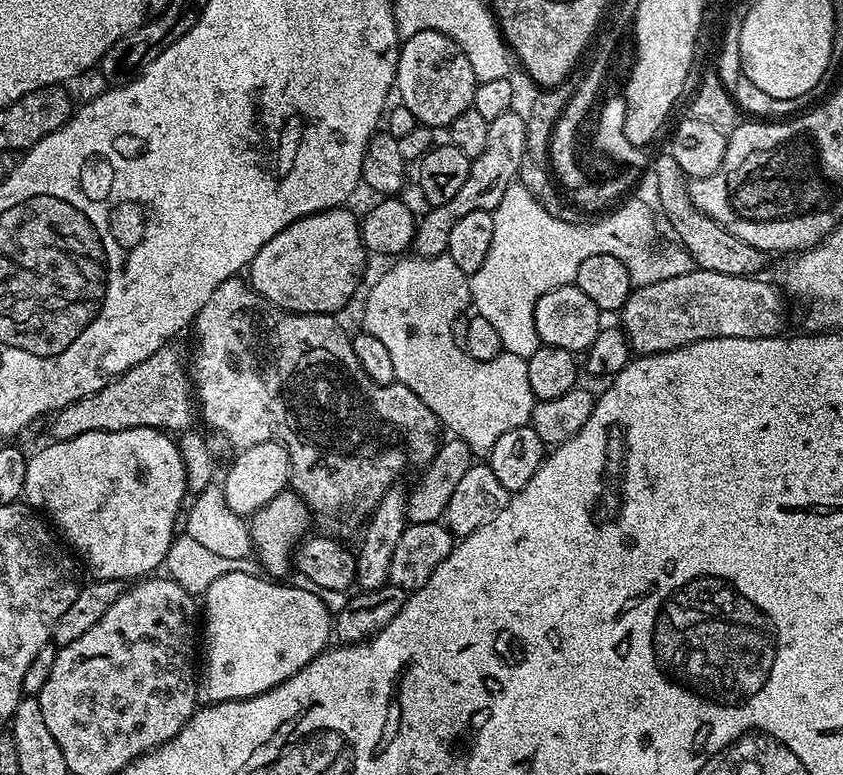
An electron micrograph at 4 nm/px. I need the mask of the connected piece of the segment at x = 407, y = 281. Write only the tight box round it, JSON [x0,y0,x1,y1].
[361,256,535,458]

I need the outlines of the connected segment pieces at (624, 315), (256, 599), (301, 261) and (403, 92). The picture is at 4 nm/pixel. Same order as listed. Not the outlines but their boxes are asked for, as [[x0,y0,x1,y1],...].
[[618,267,785,356],[196,572,334,705],[252,206,366,312],[394,30,477,129]]

